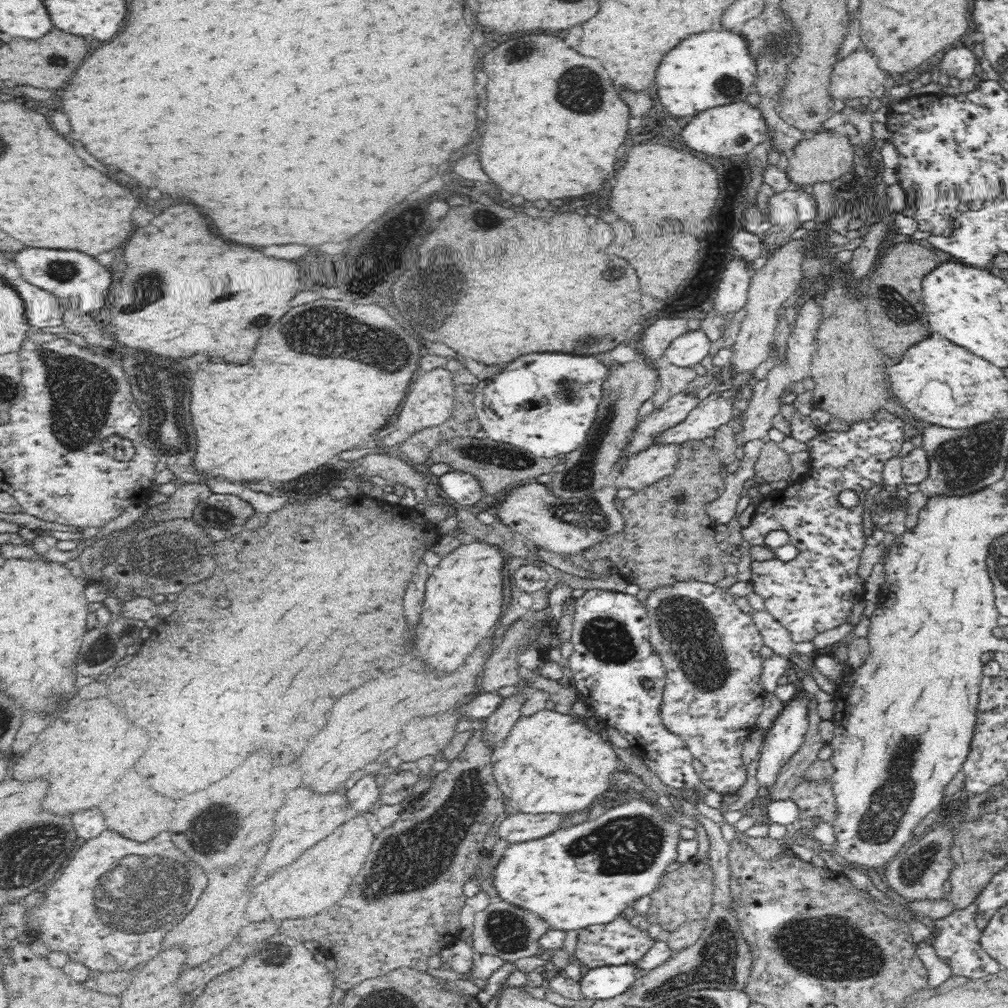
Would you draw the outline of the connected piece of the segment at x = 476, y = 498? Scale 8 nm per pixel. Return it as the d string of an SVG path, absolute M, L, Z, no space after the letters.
M450 470L435 479L453 504L469 508L486 497L484 487L475 474Z

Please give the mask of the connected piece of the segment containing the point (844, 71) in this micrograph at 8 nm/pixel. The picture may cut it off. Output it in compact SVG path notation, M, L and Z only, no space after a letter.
M866 49L856 50L834 64L827 90L829 97L844 103L856 98L876 98L888 80L886 74L877 65L876 57Z

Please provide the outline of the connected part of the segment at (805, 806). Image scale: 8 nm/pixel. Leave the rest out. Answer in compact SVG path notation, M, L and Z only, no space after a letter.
M802 780L802 784L792 792L792 800L798 805L799 819L805 821L814 816L822 817L830 823L836 814L836 805L829 781Z

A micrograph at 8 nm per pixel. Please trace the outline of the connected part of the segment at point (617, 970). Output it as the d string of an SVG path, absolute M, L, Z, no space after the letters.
M604 966L594 969L590 969L587 974L584 974L584 978L579 981L581 986L581 993L584 998L594 998L598 1001L606 1001L607 999L614 998L618 994L622 994L638 977L641 977L643 973L638 973L634 966Z

